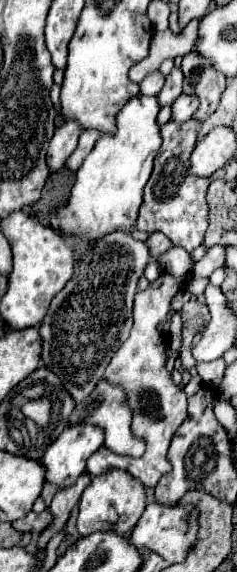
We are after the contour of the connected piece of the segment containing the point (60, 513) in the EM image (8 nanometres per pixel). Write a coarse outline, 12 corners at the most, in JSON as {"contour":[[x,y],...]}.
{"contour":[[88,473],[54,495],[50,527],[38,537],[38,551],[44,551],[52,535],[64,529],[72,507],[78,503],[90,479]]}

